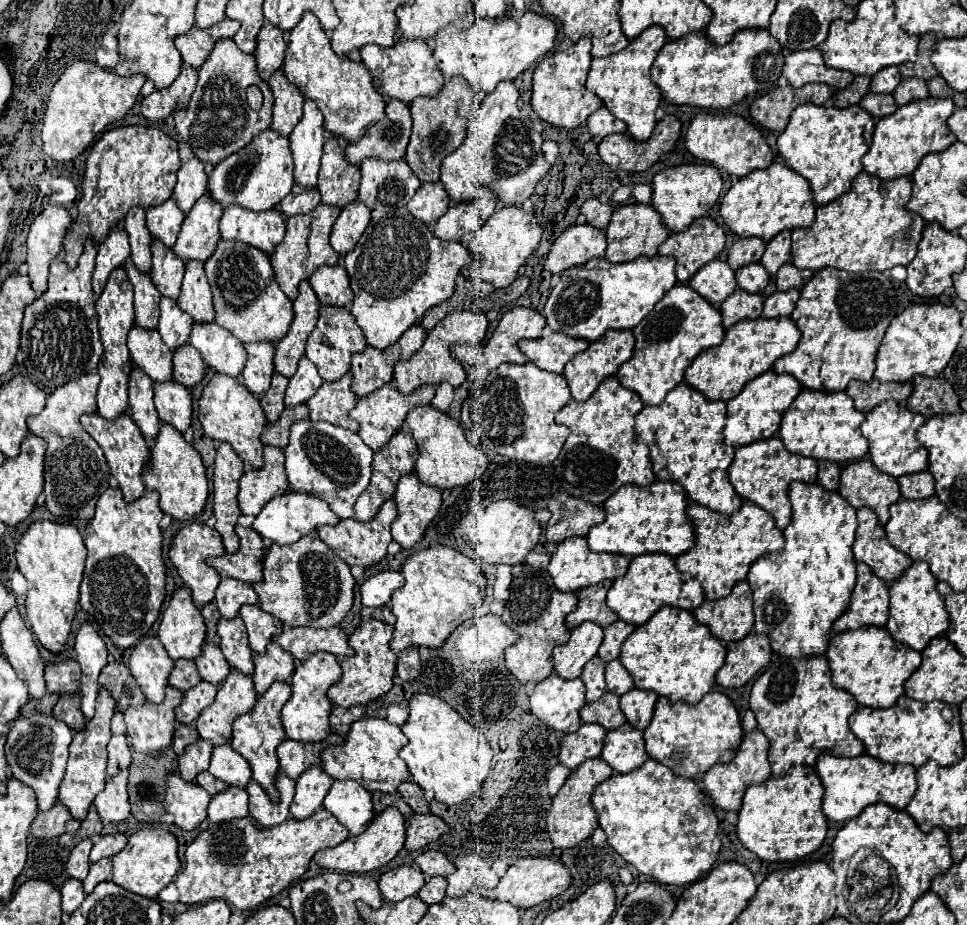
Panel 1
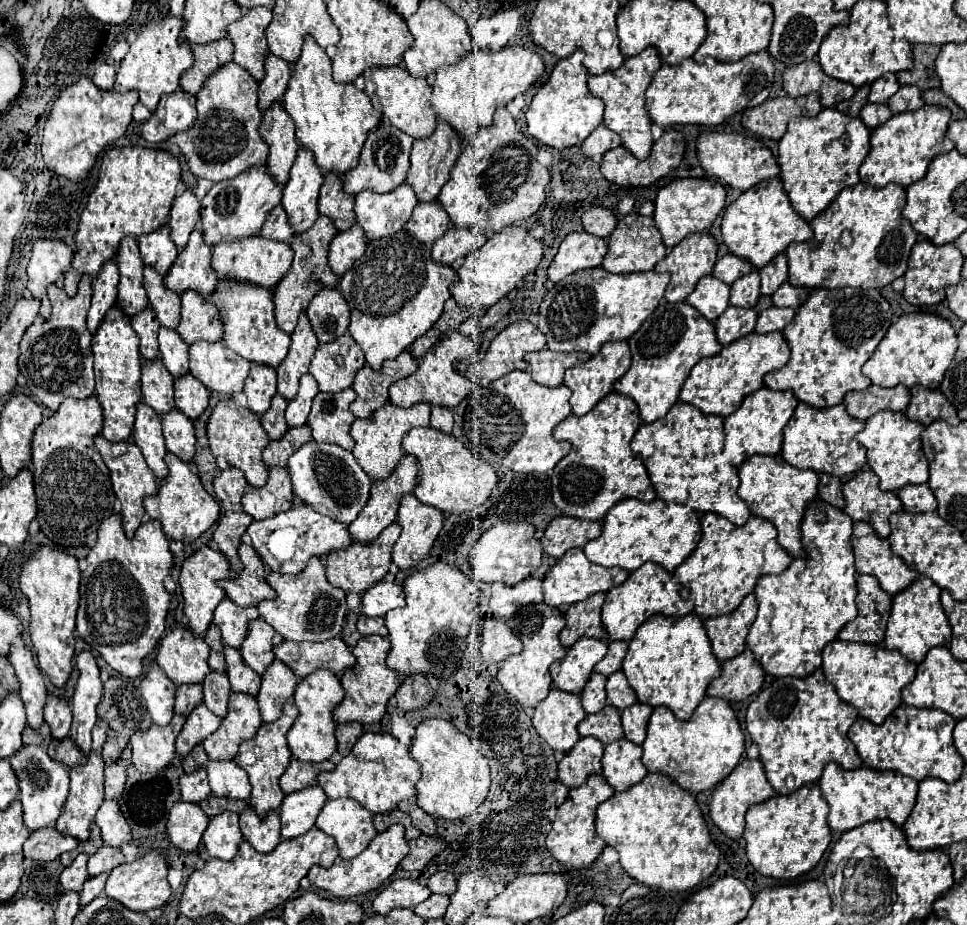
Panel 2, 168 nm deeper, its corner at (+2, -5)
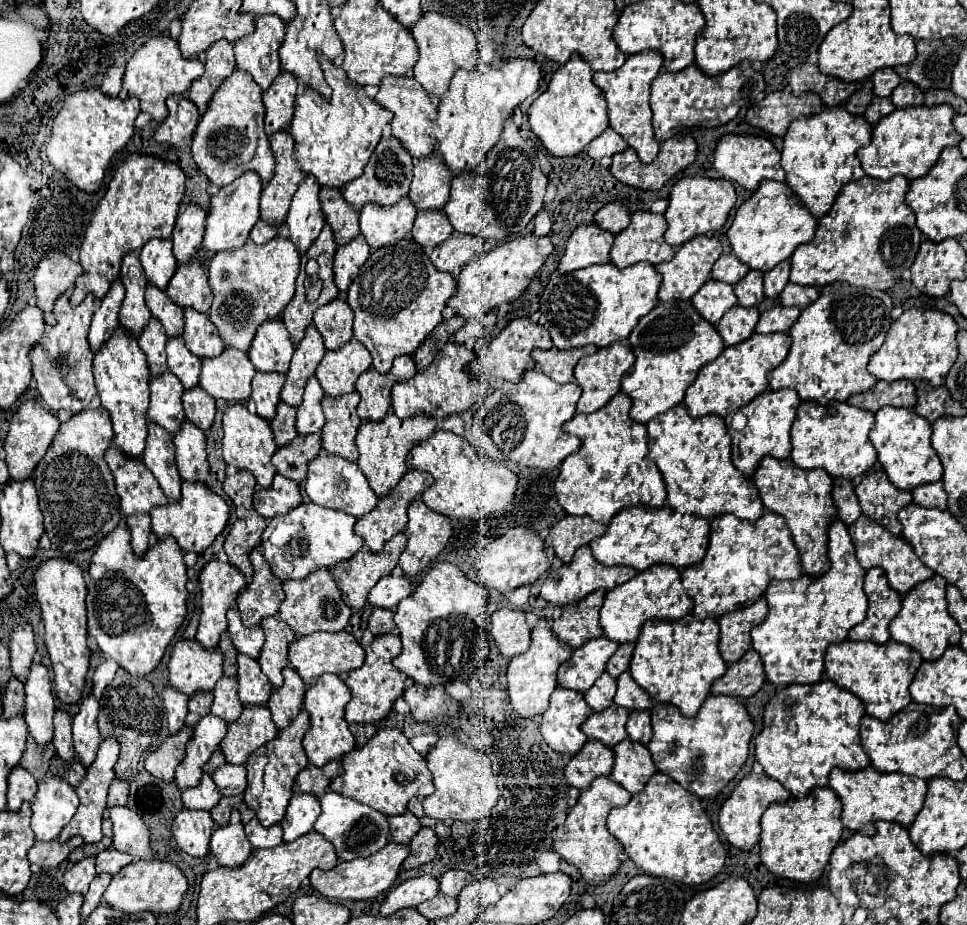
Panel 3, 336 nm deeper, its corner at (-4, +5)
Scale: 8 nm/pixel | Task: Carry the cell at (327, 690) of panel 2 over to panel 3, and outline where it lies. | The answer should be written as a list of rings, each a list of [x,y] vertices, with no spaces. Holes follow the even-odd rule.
[[[331,673],[321,675],[321,679],[317,679],[317,683],[307,689],[303,707],[309,711],[311,727],[303,737],[303,747],[311,765],[321,767],[331,759],[341,759],[355,747],[355,739],[345,721],[345,705],[349,703],[349,699],[351,699],[351,689],[345,685],[345,681],[339,675]]]

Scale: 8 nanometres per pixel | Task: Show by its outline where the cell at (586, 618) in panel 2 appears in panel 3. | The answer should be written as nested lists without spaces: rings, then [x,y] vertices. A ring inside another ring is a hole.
[[[593,591],[585,599],[579,599],[571,605],[565,605],[565,611],[555,619],[555,633],[561,641],[569,643],[573,649],[581,647],[587,639],[601,637],[603,627],[599,625],[599,609],[603,603],[605,591]]]

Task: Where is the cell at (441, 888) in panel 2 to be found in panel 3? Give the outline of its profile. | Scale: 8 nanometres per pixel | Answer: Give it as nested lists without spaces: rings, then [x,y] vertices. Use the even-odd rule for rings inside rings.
[[[449,869],[449,871],[445,871],[443,875],[441,875],[441,887],[439,887],[439,891],[441,893],[445,893],[445,895],[451,895],[451,897],[457,897],[459,895],[459,891],[467,885],[467,883],[471,883],[471,875],[467,873],[467,871],[461,871],[461,869]]]

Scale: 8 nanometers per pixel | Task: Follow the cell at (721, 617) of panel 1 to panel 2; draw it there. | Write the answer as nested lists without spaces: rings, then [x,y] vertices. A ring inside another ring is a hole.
[[[751,593],[743,599],[741,607],[735,609],[731,615],[703,621],[713,645],[713,653],[719,661],[727,661],[729,657],[737,657],[745,651],[745,637],[755,617],[757,617],[757,601],[755,595]]]

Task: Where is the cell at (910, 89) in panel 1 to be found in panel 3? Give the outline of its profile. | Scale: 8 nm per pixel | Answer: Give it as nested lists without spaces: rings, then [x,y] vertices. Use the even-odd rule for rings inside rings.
[[[901,81],[895,91],[891,93],[891,101],[895,107],[909,107],[909,105],[923,105],[923,91],[909,81]]]

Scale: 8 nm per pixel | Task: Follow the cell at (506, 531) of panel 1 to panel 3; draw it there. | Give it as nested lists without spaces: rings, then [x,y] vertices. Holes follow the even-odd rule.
[[[513,527],[509,529],[509,533],[497,537],[481,551],[475,569],[489,587],[505,593],[509,589],[537,581],[549,569],[549,563],[553,557],[555,553],[551,551],[551,547],[547,547],[531,527]]]

